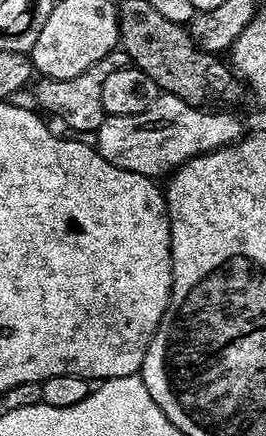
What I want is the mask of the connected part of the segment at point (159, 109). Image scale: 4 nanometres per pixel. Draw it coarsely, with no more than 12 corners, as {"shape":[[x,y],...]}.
{"shape":[[161,92],[106,116],[95,147],[150,178],[241,139],[231,110]]}

